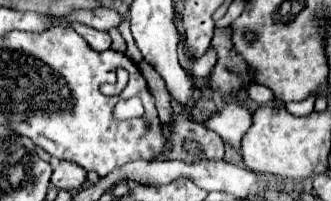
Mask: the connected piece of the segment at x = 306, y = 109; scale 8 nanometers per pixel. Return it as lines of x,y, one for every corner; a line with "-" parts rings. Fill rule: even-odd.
314,96
306,98
304,102
290,102
290,104
286,104
286,110
294,116
306,116
314,110

